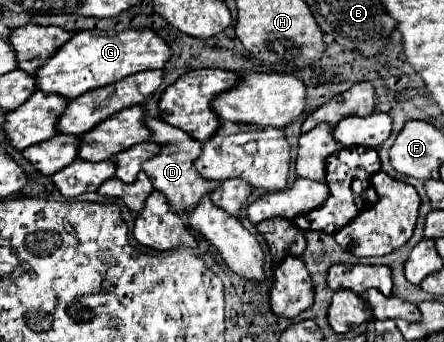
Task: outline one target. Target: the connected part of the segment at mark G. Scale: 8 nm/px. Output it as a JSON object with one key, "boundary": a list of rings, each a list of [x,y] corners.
{"boundary":[[[126,29],[126,31],[76,31],[68,43],[64,43],[46,65],[36,73],[36,85],[44,93],[60,93],[68,99],[76,99],[86,91],[116,83],[124,77],[146,69],[162,69],[172,57],[170,45],[152,29]]]}

